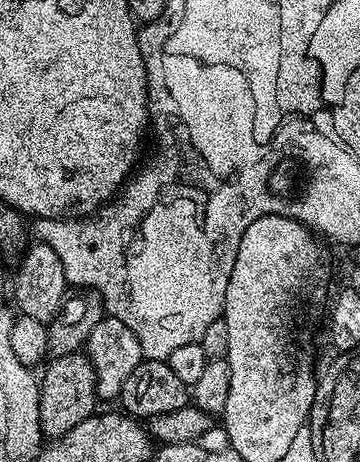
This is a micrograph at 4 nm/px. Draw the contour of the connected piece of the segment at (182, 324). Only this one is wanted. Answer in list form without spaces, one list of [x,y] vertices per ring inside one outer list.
[[[159,23],[142,24],[138,28],[139,44],[147,70],[147,113],[149,127],[155,130],[155,152],[147,159],[147,164],[140,166],[124,182],[114,200],[102,208],[94,217],[66,219],[49,219],[42,224],[42,242],[47,243],[61,257],[61,265],[65,269],[68,284],[75,289],[90,289],[96,291],[103,299],[103,309],[107,315],[117,317],[117,321],[125,321],[129,329],[141,341],[144,360],[167,360],[169,353],[181,345],[189,345],[202,340],[205,329],[213,325],[213,321],[221,318],[225,305],[225,289],[231,280],[233,265],[237,261],[237,249],[241,245],[241,237],[245,237],[245,229],[253,225],[253,221],[262,215],[279,213],[284,210],[278,194],[271,190],[271,177],[280,167],[277,159],[271,159],[271,135],[263,135],[267,139],[267,147],[263,143],[255,143],[259,139],[259,119],[267,119],[271,123],[271,99],[279,95],[279,83],[271,79],[271,95],[267,91],[259,91],[259,83],[243,71],[243,67],[231,67],[231,63],[211,63],[211,59],[199,59],[199,55],[179,55],[179,51],[171,51],[171,39],[179,35],[179,27],[175,31],[167,31],[167,27],[159,27]]]

